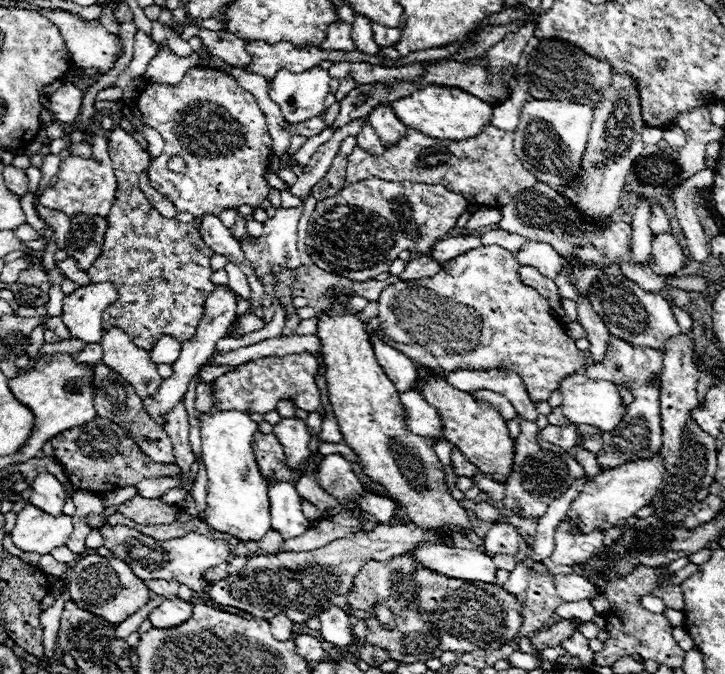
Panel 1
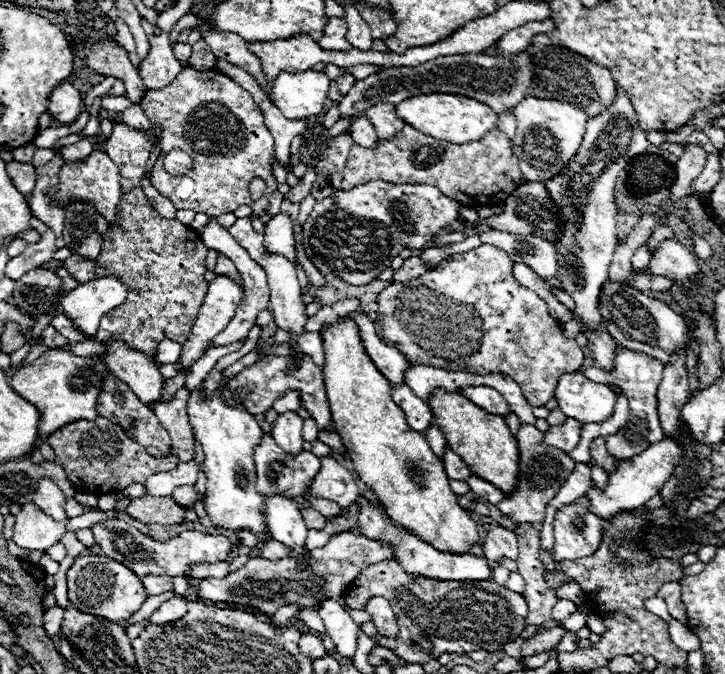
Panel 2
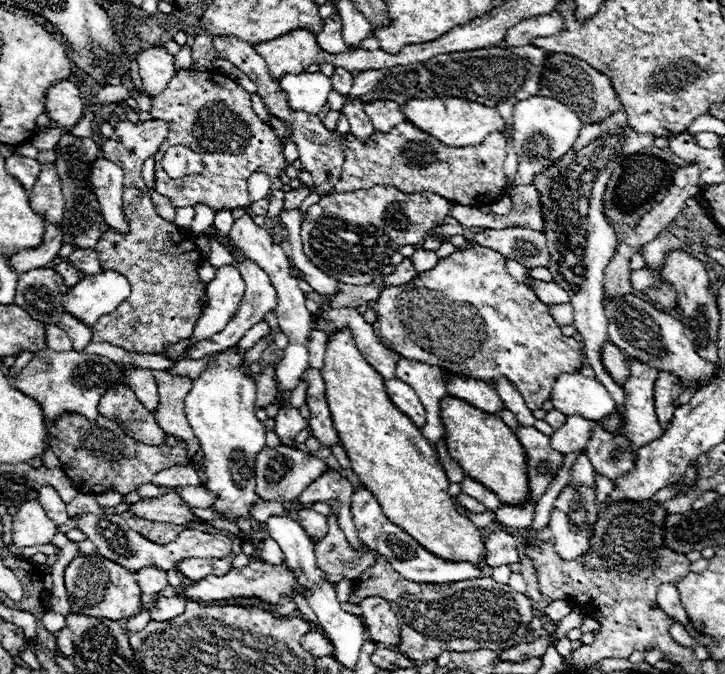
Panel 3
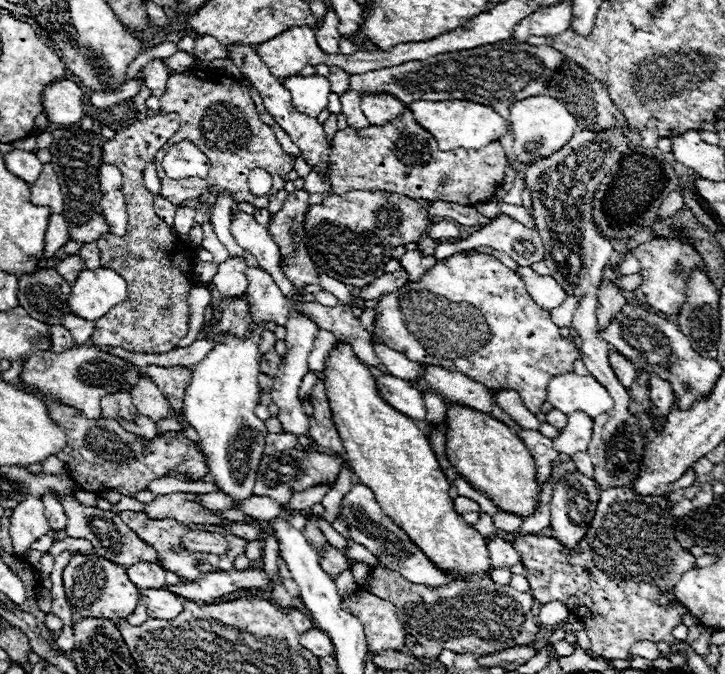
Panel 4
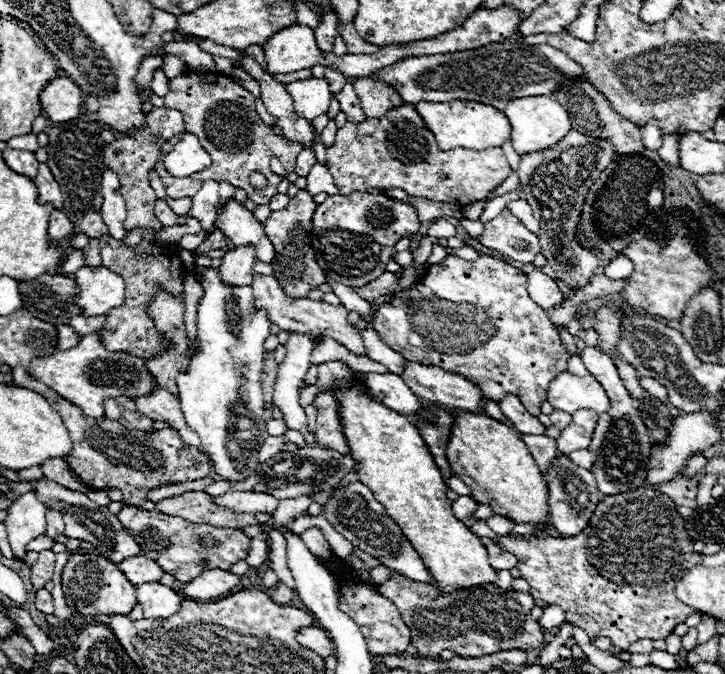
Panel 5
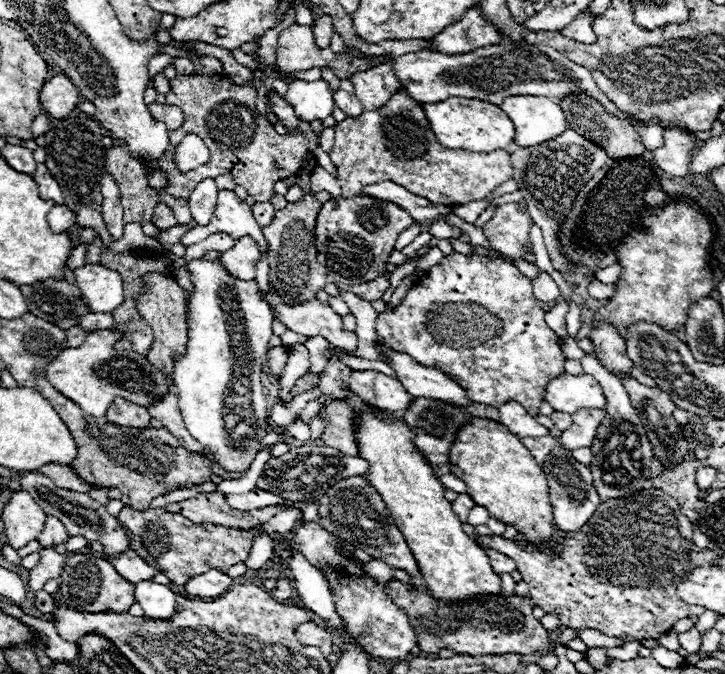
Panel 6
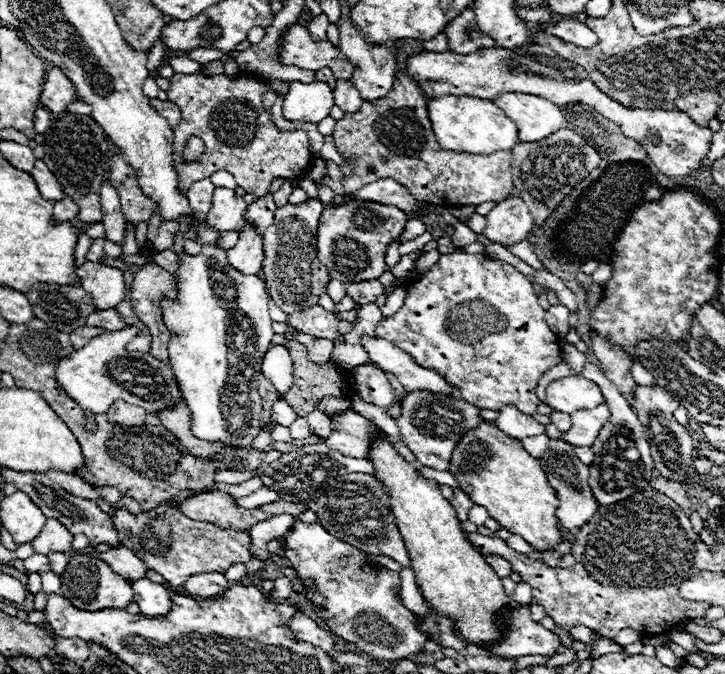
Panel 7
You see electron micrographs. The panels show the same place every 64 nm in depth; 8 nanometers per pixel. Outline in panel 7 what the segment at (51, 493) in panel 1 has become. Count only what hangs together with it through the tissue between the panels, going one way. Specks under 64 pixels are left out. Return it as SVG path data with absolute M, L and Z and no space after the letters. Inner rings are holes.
M48 518L46 526L42 528L42 534L38 534L38 538L34 538L32 546L34 546L34 552L38 552L38 554L70 552L72 534L56 518Z

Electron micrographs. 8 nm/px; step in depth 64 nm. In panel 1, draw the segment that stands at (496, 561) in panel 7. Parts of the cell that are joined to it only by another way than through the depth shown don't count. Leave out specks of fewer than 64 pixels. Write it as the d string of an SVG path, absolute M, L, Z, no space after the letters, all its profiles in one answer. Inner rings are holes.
M498 522L494 524L484 538L484 546L488 556L492 556L490 552L498 552L498 554L508 554L508 556L516 556L518 554L518 542L520 542L520 534L518 530L508 524L508 522Z

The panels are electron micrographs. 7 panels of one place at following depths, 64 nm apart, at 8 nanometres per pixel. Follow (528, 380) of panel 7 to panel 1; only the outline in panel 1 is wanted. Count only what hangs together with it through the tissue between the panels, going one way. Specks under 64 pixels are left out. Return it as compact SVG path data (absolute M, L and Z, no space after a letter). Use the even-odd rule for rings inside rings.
M480 246L444 264L442 272L432 278L398 280L386 286L378 298L378 320L384 340L414 364L434 370L454 372L462 368L508 368L522 374L524 386L534 402L544 402L568 376L584 368L586 356L566 336L564 324L554 318L546 298L520 280L520 262L502 246Z

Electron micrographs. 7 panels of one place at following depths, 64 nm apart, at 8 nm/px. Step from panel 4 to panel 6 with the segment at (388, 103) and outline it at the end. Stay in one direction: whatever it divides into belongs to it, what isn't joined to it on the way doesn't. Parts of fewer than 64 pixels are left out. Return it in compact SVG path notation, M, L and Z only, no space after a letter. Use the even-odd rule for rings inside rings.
M390 62L376 66L368 72L358 72L350 78L350 82L354 82L354 92L358 94L358 100L362 102L364 110L382 108L400 88Z

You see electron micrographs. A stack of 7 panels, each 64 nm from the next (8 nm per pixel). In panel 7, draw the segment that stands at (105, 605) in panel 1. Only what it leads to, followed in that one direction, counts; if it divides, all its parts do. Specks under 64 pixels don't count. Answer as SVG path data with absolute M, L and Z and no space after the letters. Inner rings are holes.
M76 554L70 558L66 570L62 572L62 588L60 594L76 608L80 610L104 610L104 608L126 608L132 598L134 590L128 580L118 576L104 560L86 556L86 554Z

